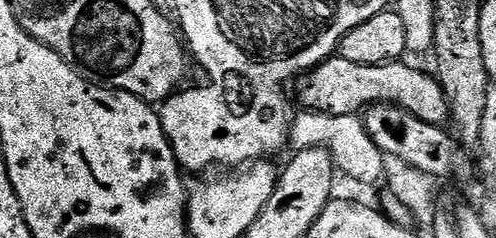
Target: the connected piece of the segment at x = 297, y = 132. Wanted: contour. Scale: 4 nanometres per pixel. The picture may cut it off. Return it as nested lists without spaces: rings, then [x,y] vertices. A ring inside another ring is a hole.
[[[299,111],[289,126],[289,145],[297,150],[314,146],[326,147],[335,167],[342,173],[348,174],[352,179],[358,180],[366,186],[380,182],[386,174],[384,157],[377,145],[368,134],[363,119],[355,113],[326,114],[316,111]]]

